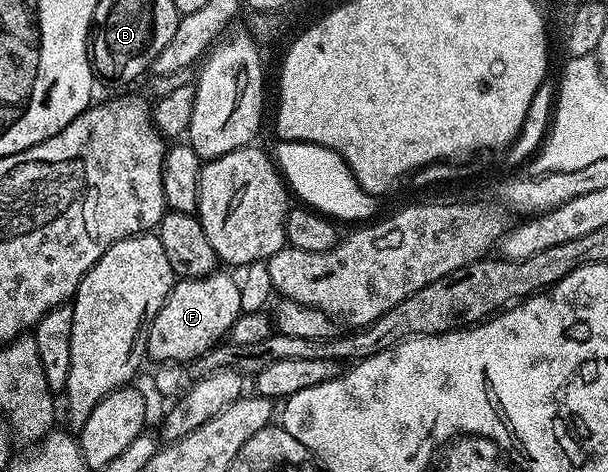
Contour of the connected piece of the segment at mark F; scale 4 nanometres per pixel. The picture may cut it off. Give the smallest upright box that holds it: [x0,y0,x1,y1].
[147,271,242,363]

